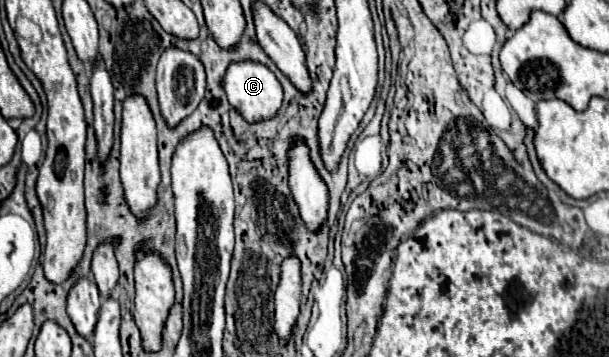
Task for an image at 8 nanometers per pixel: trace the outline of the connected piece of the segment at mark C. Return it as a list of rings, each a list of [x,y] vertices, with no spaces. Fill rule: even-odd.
[[[230,64],[224,78],[224,90],[228,94],[228,102],[238,110],[238,114],[242,114],[242,118],[246,118],[246,122],[264,122],[266,118],[274,118],[282,106],[282,86],[264,64]]]

